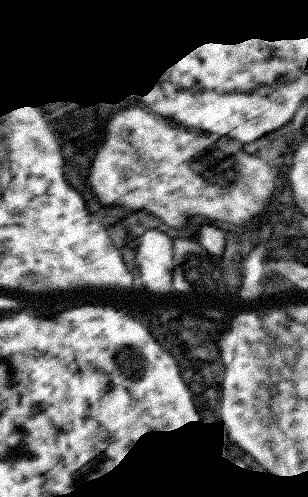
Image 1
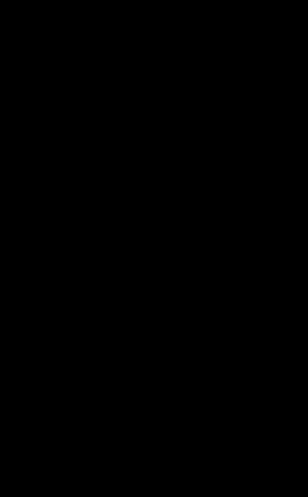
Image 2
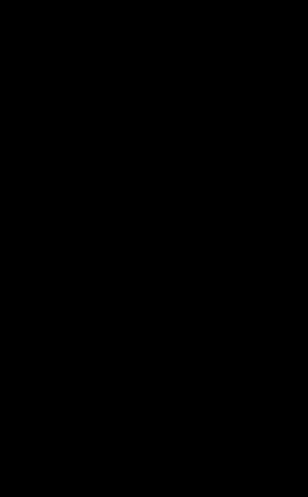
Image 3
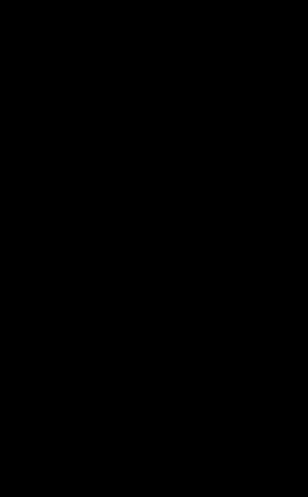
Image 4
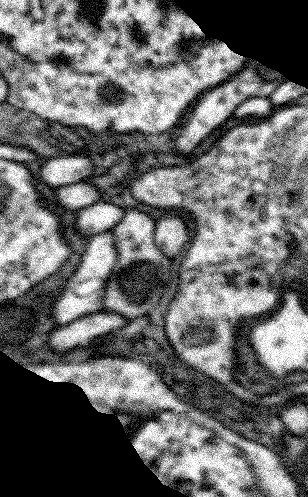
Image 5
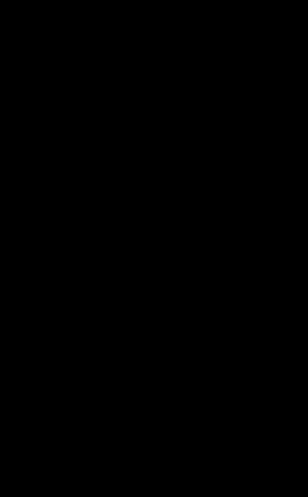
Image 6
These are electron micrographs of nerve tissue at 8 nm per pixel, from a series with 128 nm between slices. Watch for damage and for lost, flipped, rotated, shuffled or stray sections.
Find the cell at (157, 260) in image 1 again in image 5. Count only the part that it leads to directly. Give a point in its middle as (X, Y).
(82, 294)

